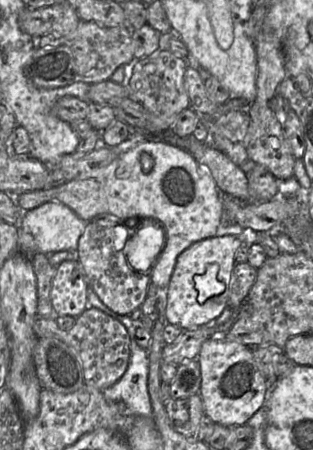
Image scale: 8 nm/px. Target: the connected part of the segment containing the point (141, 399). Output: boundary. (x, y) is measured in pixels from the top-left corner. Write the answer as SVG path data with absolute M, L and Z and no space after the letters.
M87 284L87 308L97 308L118 320L130 337L130 358L126 372L111 387L103 390L108 401L124 402L131 415L152 417L153 410L148 392L149 360L147 350L141 348L135 338L136 327L128 315L119 315L109 309Z

